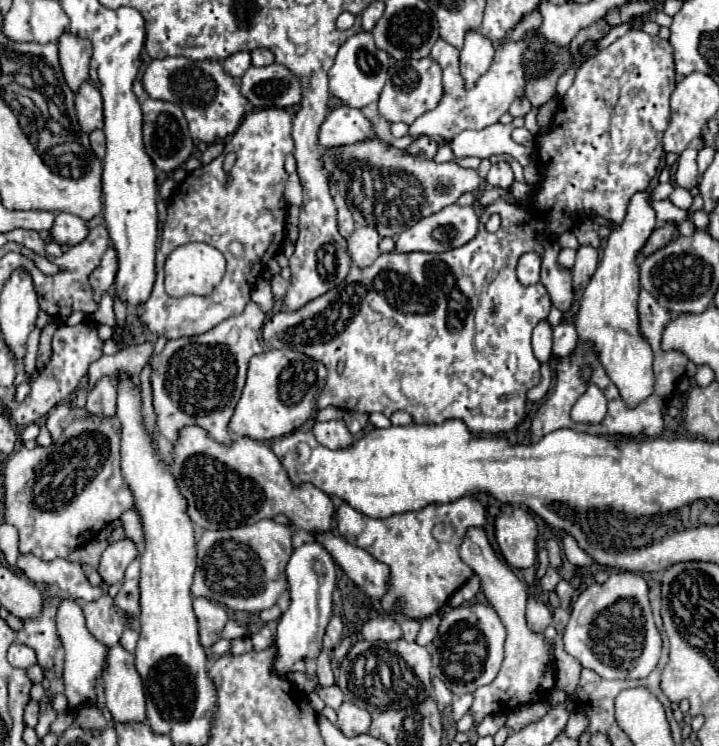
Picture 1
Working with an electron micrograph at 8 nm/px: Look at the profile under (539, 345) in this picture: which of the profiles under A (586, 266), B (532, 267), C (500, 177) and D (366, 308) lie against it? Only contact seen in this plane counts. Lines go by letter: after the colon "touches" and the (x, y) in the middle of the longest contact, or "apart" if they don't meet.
A: apart
B: apart
C: apart
D: touches (531, 340)

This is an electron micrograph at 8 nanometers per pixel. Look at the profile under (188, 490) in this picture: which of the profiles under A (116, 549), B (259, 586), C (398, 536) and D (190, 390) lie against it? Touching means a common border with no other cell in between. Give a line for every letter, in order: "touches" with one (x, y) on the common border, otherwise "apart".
A: apart
B: touches (237, 526)
C: touches (333, 517)
D: touches (206, 431)

